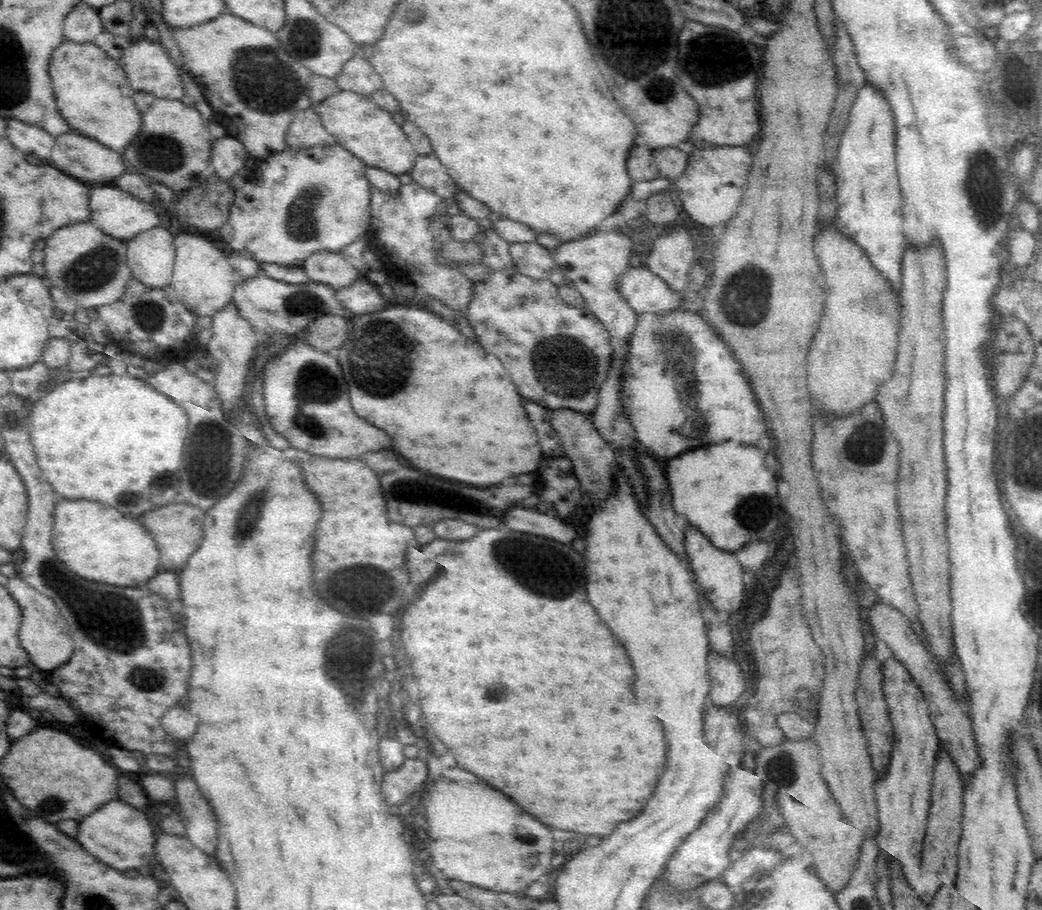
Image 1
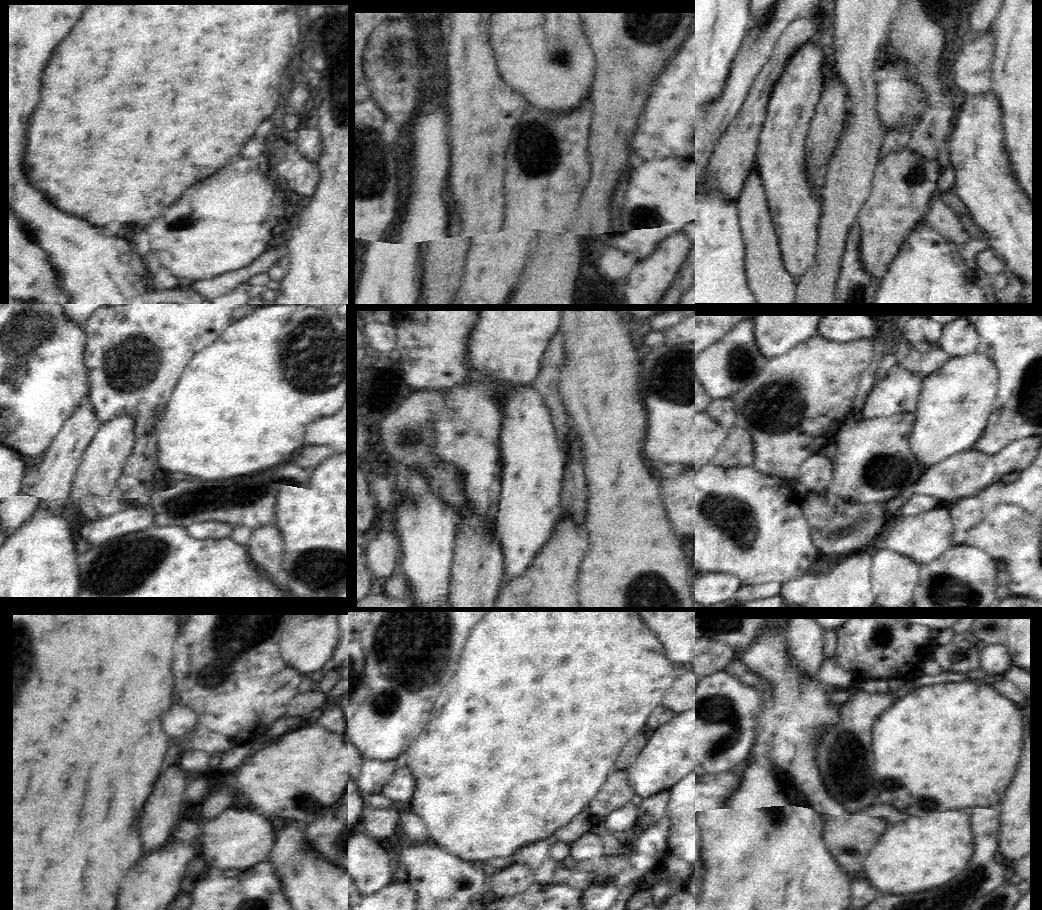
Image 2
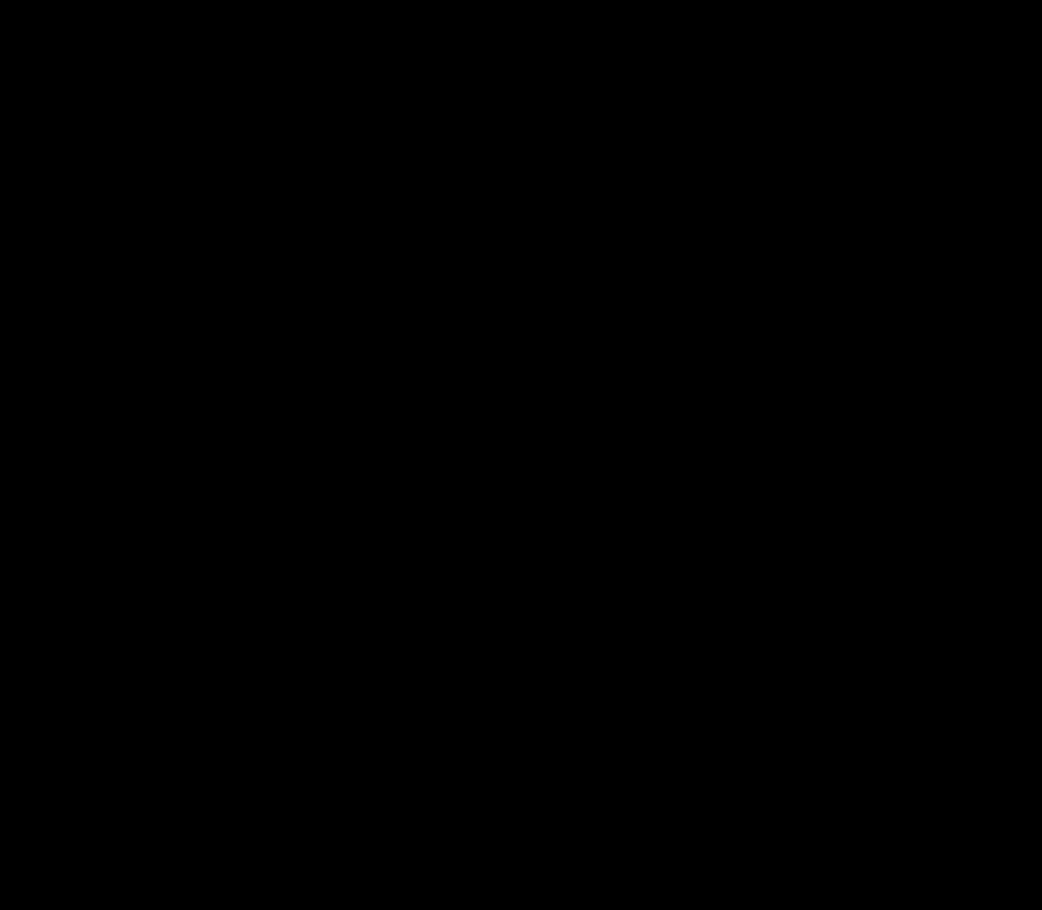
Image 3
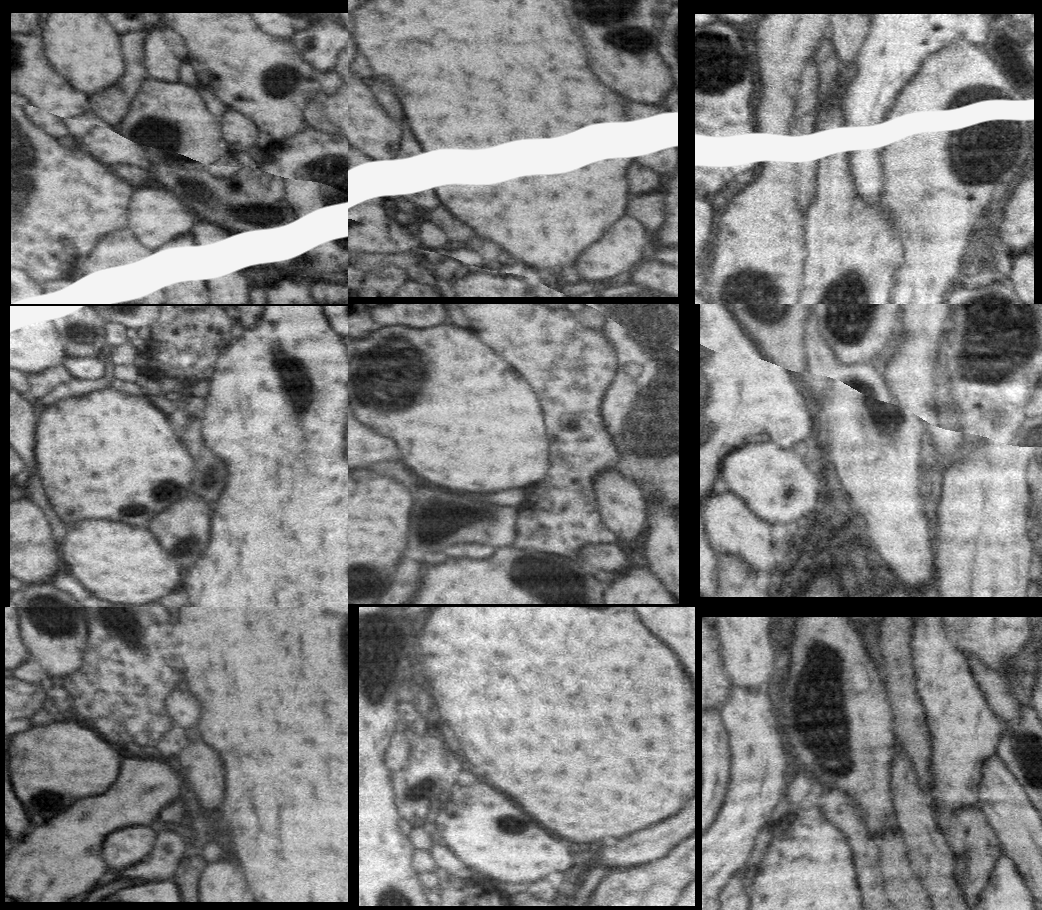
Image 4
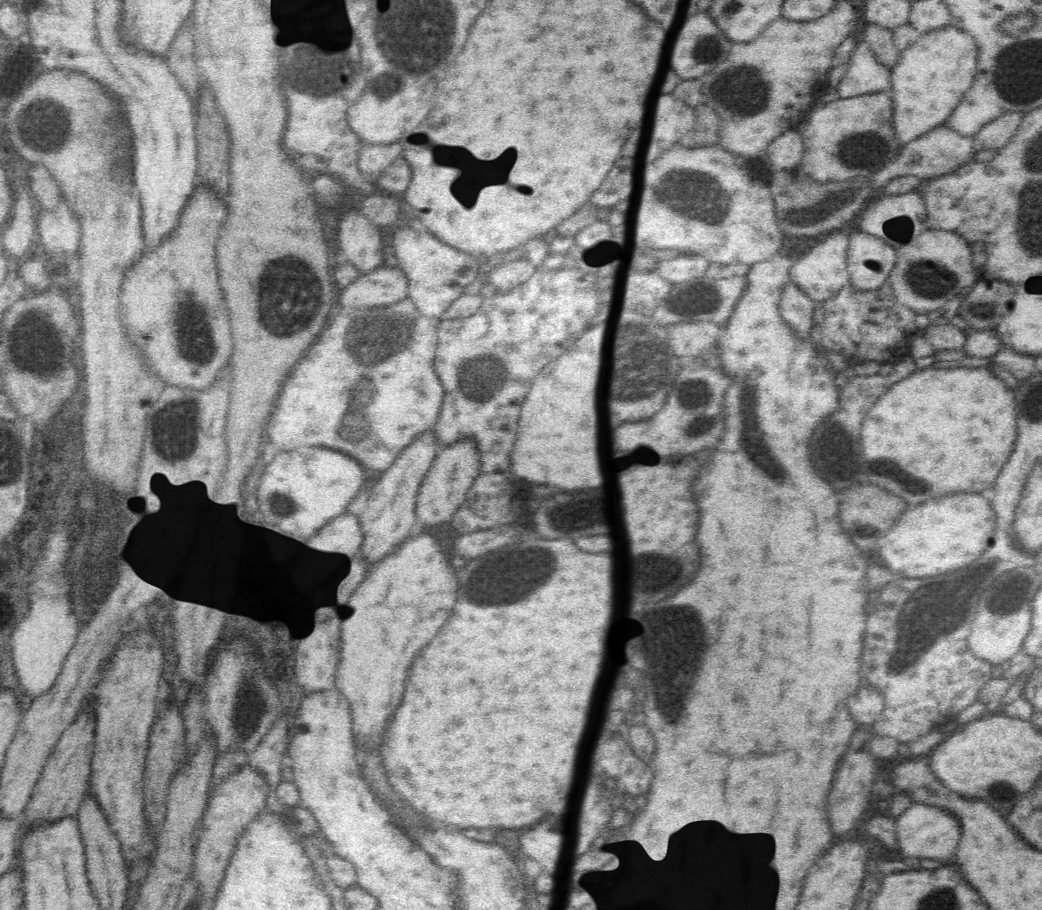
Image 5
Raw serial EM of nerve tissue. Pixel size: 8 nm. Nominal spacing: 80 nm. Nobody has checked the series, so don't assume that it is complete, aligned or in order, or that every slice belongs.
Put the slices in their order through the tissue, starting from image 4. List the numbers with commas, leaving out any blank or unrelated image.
4, 5, 2, 1

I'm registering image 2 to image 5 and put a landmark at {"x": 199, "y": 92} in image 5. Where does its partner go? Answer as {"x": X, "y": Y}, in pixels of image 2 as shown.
{"x": 561, "y": 401}

